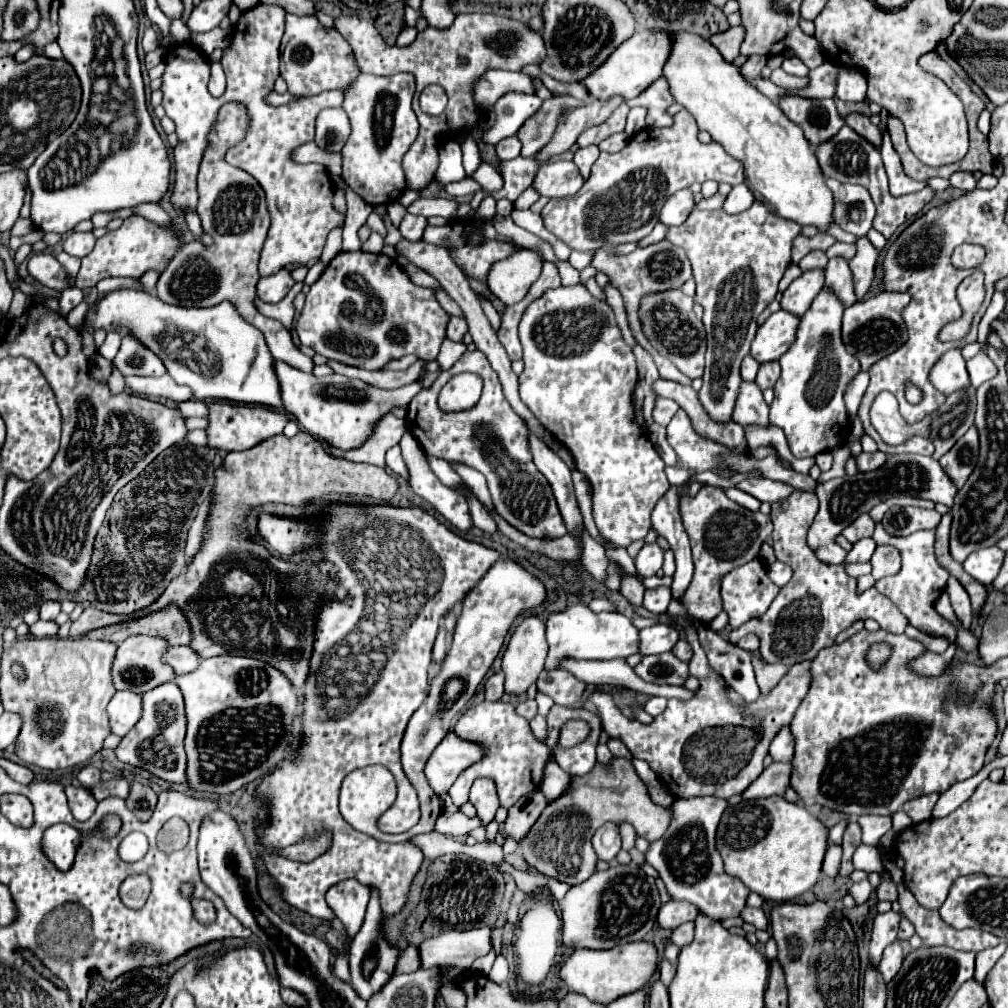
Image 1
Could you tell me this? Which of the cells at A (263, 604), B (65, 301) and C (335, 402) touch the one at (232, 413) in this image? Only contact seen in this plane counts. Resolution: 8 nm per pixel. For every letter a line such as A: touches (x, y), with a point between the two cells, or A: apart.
A: touches (255, 445)
B: apart
C: touches (288, 413)

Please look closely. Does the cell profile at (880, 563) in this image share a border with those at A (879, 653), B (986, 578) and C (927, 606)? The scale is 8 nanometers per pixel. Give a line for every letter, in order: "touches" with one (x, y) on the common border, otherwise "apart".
A: apart
B: apart
C: touches (900, 555)

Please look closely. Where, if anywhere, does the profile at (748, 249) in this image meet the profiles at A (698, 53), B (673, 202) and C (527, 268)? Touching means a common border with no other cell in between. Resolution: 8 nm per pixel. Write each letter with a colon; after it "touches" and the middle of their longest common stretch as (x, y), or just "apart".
A: touches (777, 213)
B: touches (684, 220)
C: apart

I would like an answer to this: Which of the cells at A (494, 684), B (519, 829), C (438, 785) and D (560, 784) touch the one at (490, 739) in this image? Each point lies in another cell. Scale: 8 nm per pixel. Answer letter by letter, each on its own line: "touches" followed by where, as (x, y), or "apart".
A: touches (491, 701)
B: touches (523, 796)
C: touches (473, 763)
D: touches (544, 772)

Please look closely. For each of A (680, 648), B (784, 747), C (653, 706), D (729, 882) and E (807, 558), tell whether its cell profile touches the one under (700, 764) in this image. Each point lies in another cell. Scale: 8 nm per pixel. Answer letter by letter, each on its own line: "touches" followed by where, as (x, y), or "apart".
A: touches (691, 648)
B: touches (776, 735)
C: touches (664, 709)
D: touches (701, 796)
E: touches (800, 662)

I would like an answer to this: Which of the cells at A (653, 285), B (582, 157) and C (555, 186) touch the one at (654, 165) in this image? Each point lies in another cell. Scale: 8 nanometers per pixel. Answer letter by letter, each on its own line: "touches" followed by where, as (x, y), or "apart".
A: touches (603, 248)
B: touches (592, 166)
C: touches (569, 195)

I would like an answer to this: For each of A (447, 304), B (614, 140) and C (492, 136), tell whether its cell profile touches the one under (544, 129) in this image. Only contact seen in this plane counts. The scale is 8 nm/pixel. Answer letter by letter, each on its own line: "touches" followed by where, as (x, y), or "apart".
A: apart
B: apart
C: touches (529, 117)

